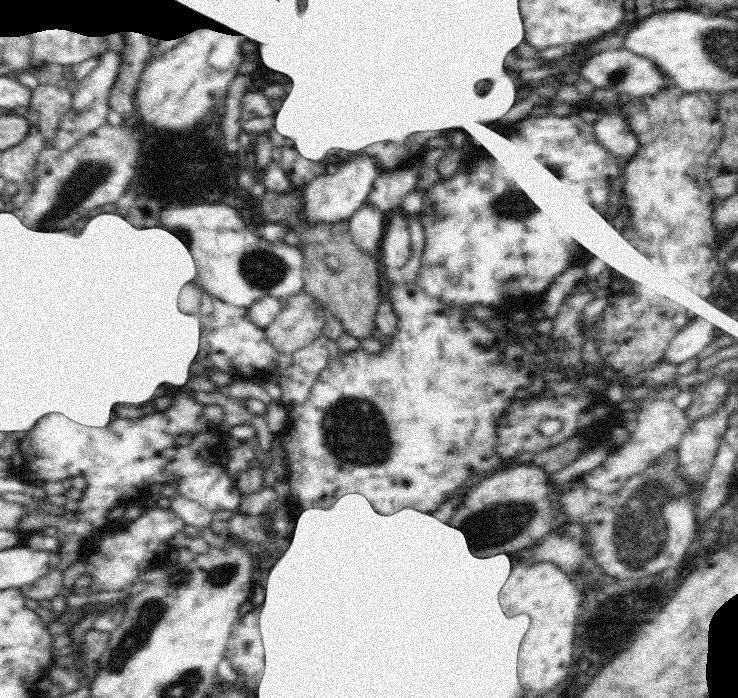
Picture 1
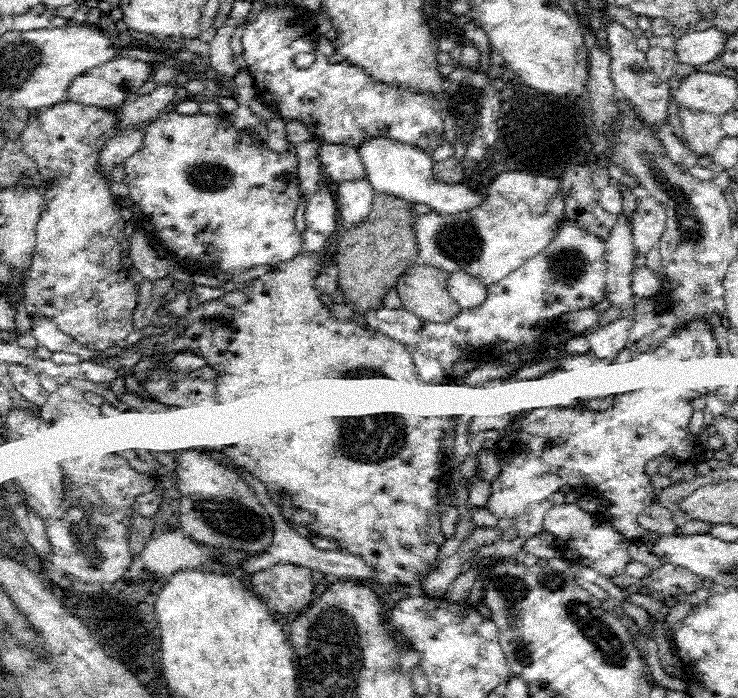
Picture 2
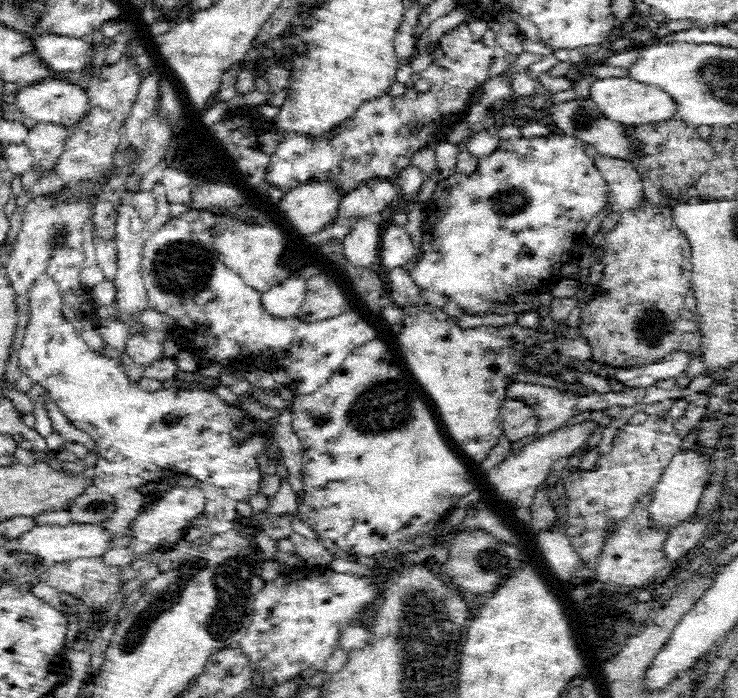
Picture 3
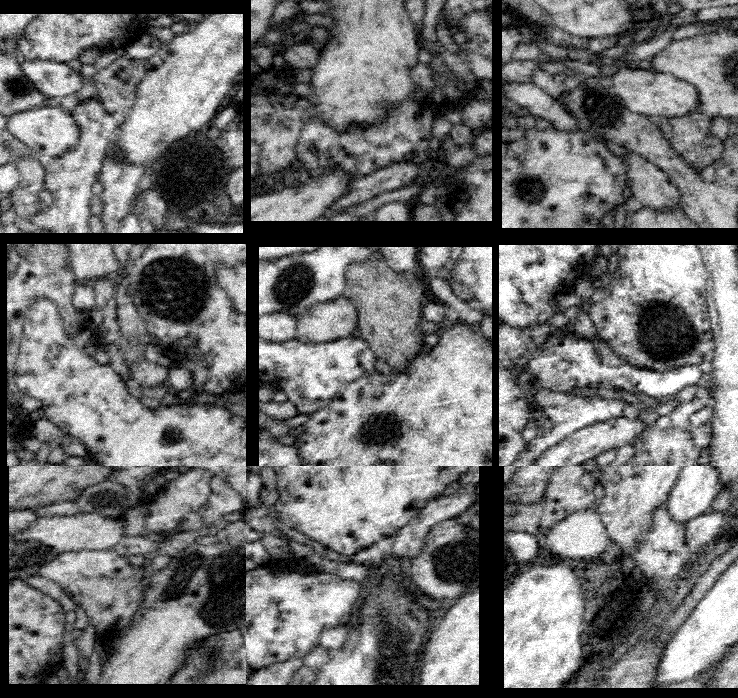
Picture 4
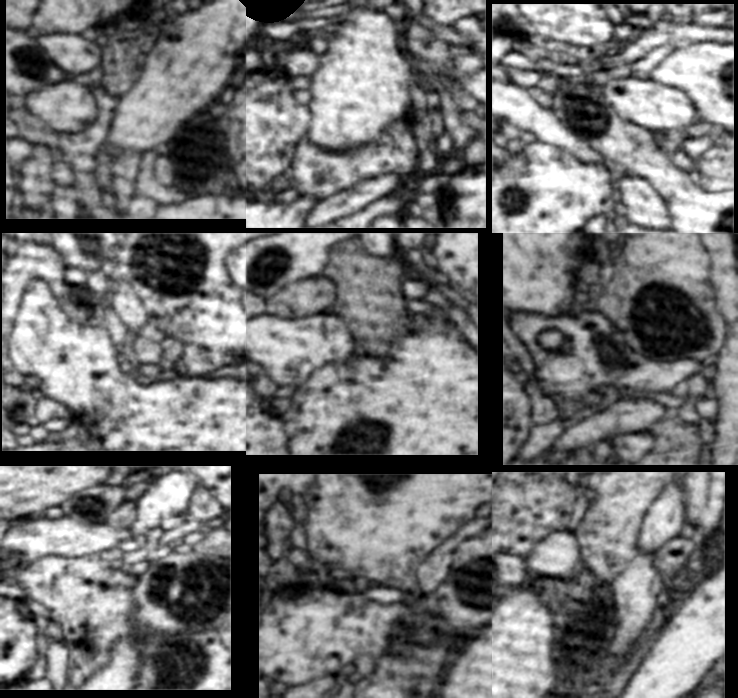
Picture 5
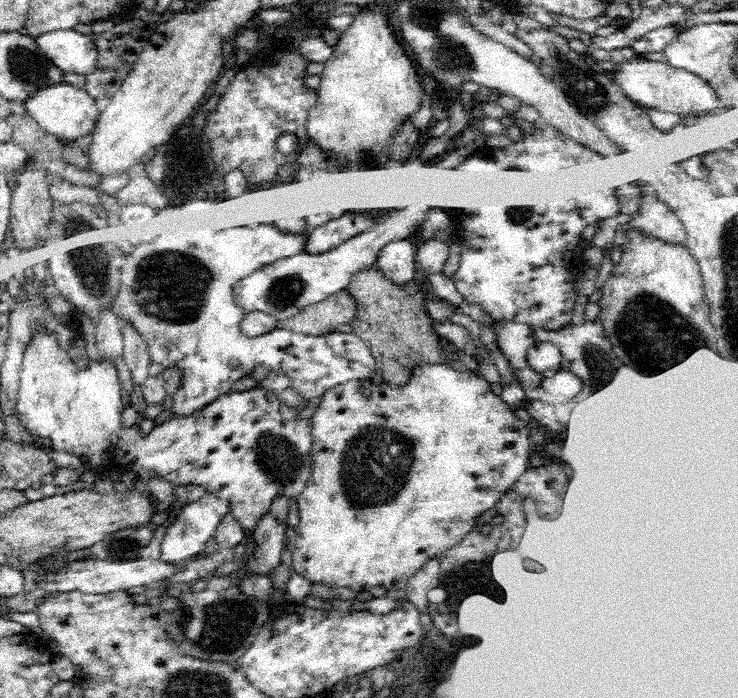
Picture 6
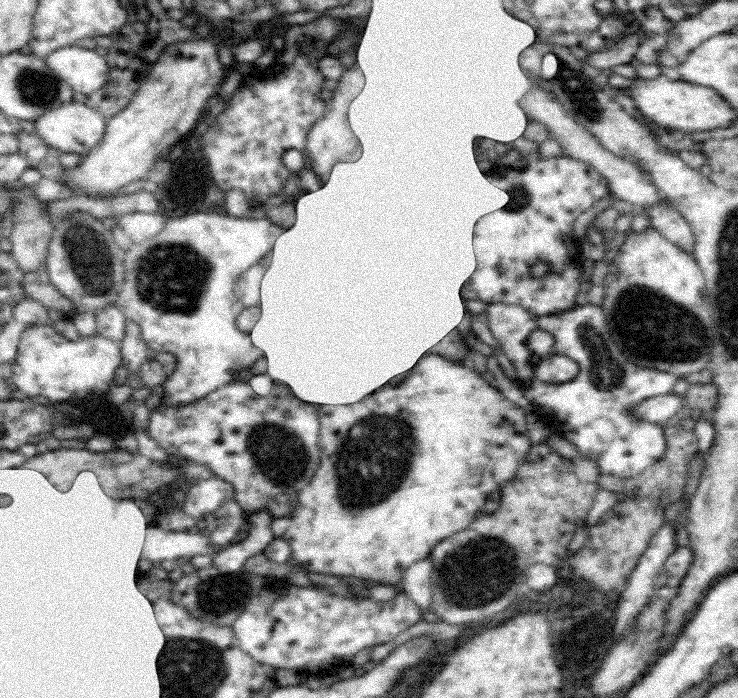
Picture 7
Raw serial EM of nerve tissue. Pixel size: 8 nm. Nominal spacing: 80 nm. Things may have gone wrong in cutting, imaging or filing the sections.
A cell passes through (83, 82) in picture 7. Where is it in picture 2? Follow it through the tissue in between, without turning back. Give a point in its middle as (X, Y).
(696, 49)

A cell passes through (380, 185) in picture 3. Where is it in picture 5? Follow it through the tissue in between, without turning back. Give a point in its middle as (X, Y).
(354, 200)

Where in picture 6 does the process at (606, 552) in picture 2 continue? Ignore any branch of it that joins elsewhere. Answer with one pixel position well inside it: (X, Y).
(195, 525)

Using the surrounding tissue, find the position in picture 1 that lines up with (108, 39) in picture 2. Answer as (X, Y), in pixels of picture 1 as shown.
(642, 29)

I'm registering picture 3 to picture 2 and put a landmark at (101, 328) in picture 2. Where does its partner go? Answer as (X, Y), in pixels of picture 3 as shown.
(623, 349)

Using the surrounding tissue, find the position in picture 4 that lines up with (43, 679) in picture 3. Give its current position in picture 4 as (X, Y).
(46, 669)

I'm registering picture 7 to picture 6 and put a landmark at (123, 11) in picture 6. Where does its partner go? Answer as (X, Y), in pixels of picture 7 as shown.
(127, 27)

